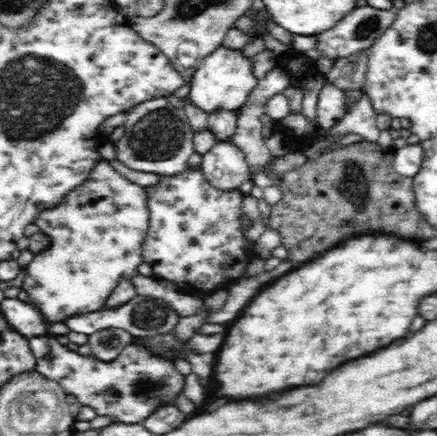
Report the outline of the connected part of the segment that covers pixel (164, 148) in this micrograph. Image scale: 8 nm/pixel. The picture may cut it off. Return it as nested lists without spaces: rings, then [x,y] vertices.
[[[164,97],[147,100],[130,110],[123,126],[124,136],[113,145],[116,159],[124,166],[162,177],[182,174],[188,168],[188,160],[194,154],[195,148],[193,129],[183,108],[168,106]]]

